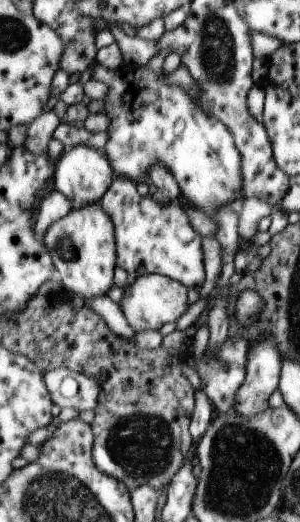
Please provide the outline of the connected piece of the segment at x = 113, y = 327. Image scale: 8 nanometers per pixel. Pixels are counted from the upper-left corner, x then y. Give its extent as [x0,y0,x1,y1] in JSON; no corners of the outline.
[84,296,135,343]

